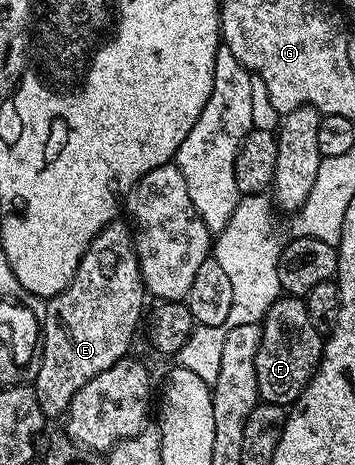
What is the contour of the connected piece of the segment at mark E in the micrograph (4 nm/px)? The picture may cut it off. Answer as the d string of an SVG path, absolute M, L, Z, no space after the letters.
M116 220L106 226L89 244L73 280L57 296L46 299L47 311L41 320L43 326L43 346L39 371L33 383L37 392L37 404L41 404L44 419L51 420L66 415L69 404L93 376L101 376L105 368L113 368L123 358L128 357L131 341L135 338L135 329L139 326L139 317L143 314L145 287L139 257L135 251L135 234L132 227L123 220Z

